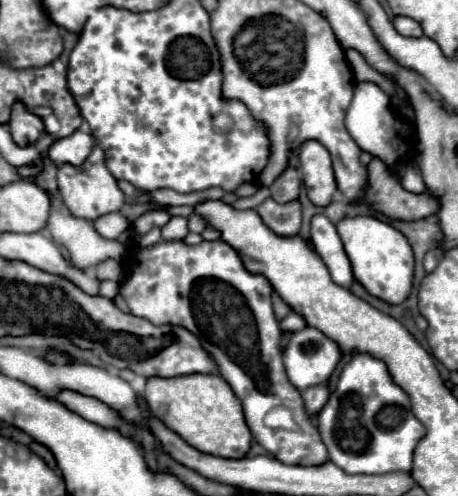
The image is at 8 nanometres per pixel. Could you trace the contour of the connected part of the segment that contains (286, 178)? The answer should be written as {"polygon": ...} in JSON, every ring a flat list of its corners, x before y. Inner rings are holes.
{"polygon":[[288,167,270,185,270,191,272,191,272,199,278,201,278,203,288,203,288,201,298,199,298,193,300,193,300,177,298,177,298,171,292,169,292,167]]}

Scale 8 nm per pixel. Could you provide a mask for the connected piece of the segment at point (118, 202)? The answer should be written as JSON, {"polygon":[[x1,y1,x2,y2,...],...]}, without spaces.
{"polygon":[[98,145,90,153,90,157,84,161,84,165,74,167,66,163,58,167,58,189,70,213,74,217,82,217,88,221,94,221,96,217,102,217,106,213,120,211,126,205,126,195,120,191,112,173,108,173,108,167,104,165,104,151]]}

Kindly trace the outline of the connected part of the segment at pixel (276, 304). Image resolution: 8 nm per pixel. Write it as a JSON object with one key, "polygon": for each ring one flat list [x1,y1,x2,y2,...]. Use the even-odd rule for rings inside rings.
{"polygon":[[274,293,272,295,272,307,274,307,274,315,276,315,276,319,280,321,280,319,284,319,288,313,290,313,290,307]]}

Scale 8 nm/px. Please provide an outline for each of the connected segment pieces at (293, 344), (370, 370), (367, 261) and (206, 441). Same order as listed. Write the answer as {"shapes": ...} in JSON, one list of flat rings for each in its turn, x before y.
{"shapes":[[[306,327,306,329,290,335,288,345,282,349,282,359,284,359,284,367,286,367,286,375,288,375,290,383,296,389,304,391,306,387,326,383,332,377,332,373,334,373,336,365,340,363,342,355,340,355,338,345,332,339,328,339,324,333,320,333,314,327]],[[366,353,354,355,344,363,336,385,316,419,330,461,352,475,410,471,414,449,426,433,424,425,410,411,408,395,392,383,386,365]],[[352,217,342,219,338,225,338,235,344,243,344,251,350,259,354,279,372,295,390,305,400,305,408,299,412,291,412,275,414,275,414,257,406,237,390,227,384,221,374,217]],[[192,373,180,377,150,377,146,383,144,399,152,415,156,415,166,427,178,433,194,449,228,459,242,459,252,445,252,433,244,421,244,409,240,399,232,393,232,387,218,373]]]}

